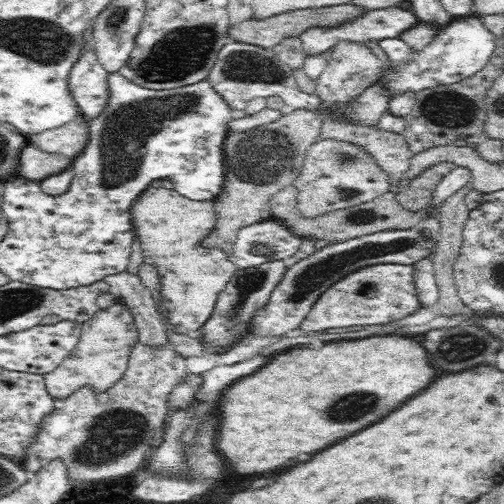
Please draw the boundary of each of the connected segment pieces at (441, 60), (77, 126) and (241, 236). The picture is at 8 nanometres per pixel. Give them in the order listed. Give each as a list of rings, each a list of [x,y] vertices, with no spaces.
[[[480,15],[455,17],[440,27],[439,33],[422,49],[414,50],[398,37],[379,40],[388,61],[379,73],[374,86],[381,87],[386,96],[405,95],[406,92],[424,90],[441,84],[454,84],[476,74],[493,55],[496,44],[494,35],[480,22]]]
[[[80,114],[69,123],[58,128],[26,136],[26,142],[49,153],[58,153],[74,158],[86,146],[88,140],[88,123]]]
[[[264,220],[239,230],[229,259],[240,269],[258,267],[271,260],[285,262],[301,244],[302,240],[281,222]]]

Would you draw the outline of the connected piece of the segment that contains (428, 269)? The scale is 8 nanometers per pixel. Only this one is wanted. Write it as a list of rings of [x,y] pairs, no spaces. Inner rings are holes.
[[[432,254],[422,257],[411,264],[413,268],[413,285],[420,307],[432,308],[439,302],[439,288],[435,282]]]

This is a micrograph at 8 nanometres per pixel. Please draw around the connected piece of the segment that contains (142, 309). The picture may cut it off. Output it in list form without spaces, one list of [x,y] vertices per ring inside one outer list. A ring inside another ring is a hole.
[[[119,272],[107,276],[104,280],[109,284],[110,294],[114,294],[117,301],[121,301],[131,310],[138,340],[150,345],[159,345],[168,341],[166,325],[161,320],[158,306],[139,275]]]

